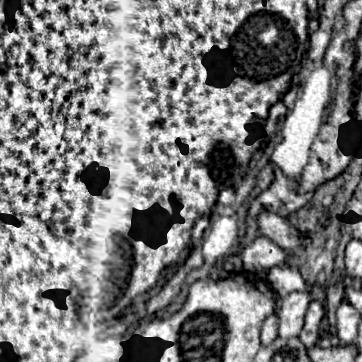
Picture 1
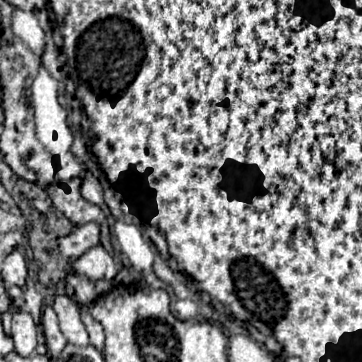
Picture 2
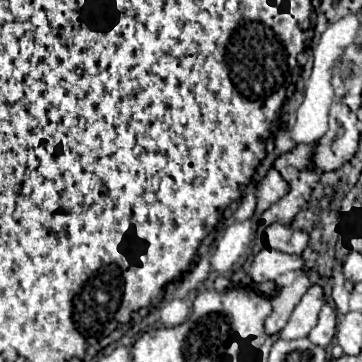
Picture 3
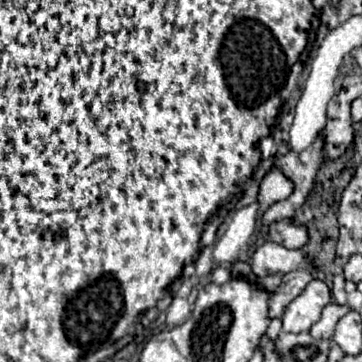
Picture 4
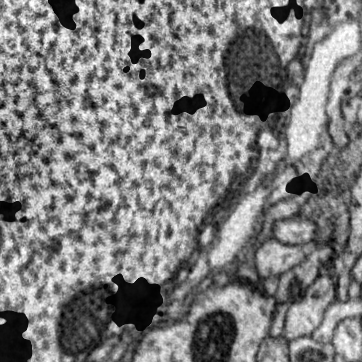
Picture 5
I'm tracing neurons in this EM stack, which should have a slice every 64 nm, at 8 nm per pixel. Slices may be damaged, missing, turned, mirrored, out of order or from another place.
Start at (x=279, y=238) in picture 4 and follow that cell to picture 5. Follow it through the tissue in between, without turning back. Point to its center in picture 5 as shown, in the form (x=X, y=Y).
(x=299, y=231)

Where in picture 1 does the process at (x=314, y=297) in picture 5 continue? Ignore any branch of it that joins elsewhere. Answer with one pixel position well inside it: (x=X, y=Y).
(x=291, y=311)

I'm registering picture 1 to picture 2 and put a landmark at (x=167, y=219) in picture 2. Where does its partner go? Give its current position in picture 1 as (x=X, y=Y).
(x=190, y=207)

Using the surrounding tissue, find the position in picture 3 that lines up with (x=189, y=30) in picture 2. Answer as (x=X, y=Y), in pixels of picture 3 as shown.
(x=177, y=28)

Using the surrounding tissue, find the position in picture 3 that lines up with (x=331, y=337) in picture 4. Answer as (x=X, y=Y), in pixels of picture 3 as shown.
(x=332, y=340)

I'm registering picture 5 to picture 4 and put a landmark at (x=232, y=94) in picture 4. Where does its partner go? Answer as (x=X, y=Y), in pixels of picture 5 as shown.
(x=235, y=93)

